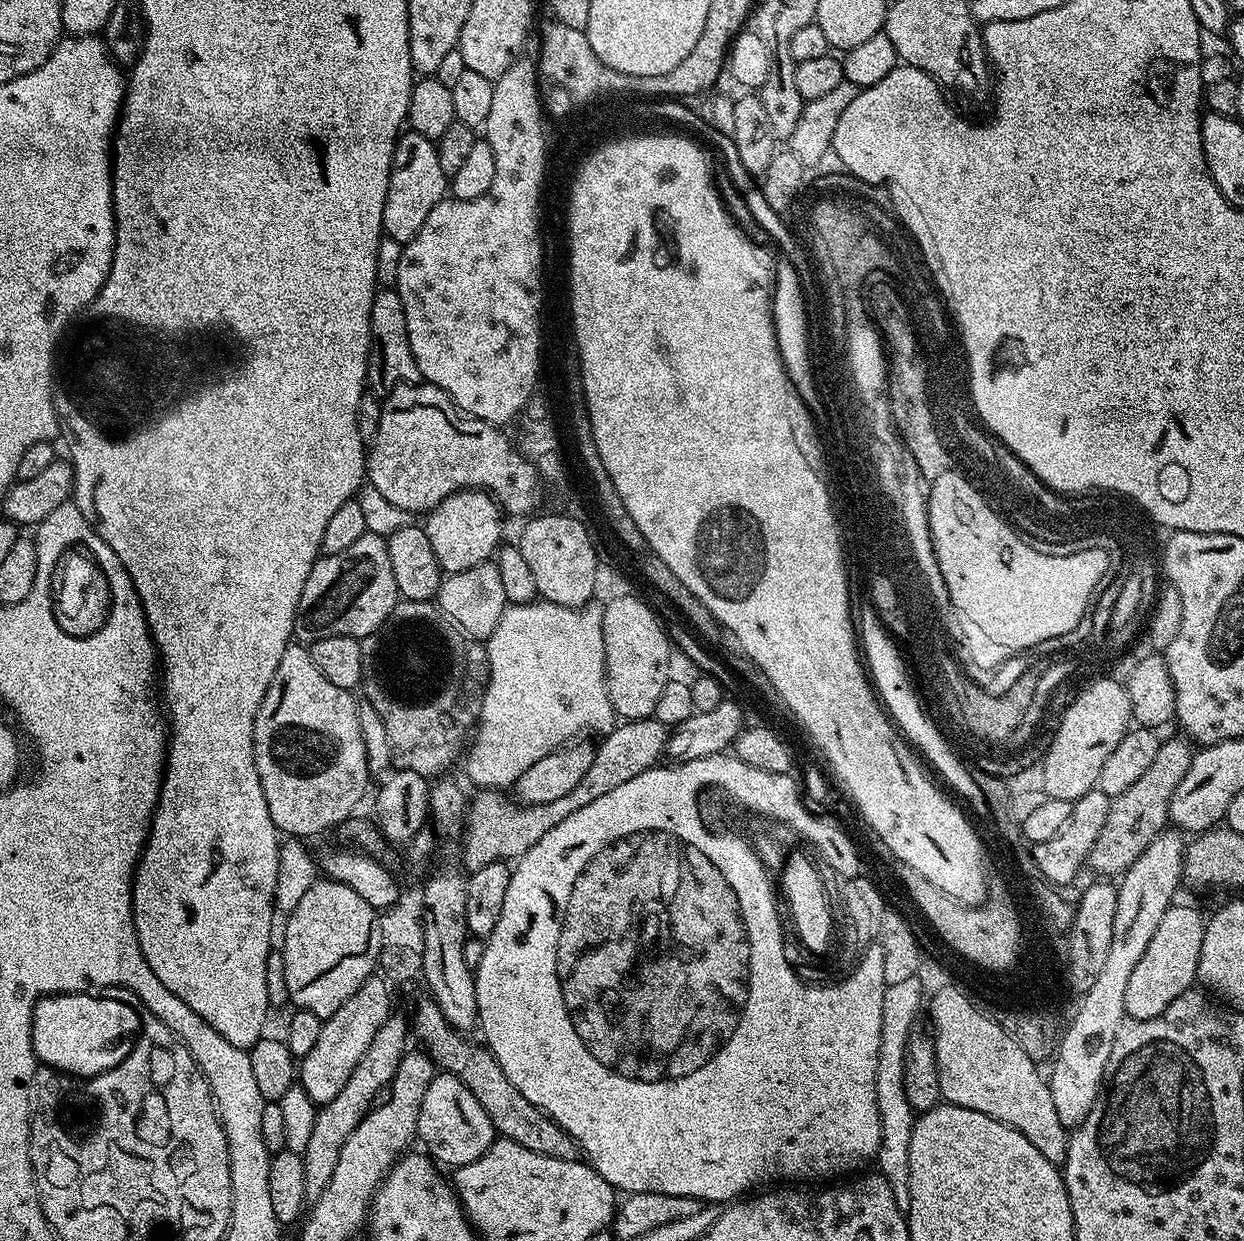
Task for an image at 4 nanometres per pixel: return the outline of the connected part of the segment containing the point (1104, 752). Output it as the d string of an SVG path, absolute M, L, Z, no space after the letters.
M1096 680L1089 688L1082 689L1065 710L1052 740L1047 741L1047 752L1042 757L1042 791L1045 797L1073 802L1081 800L1091 788L1096 787L1096 779L1106 757L1113 752L1114 746L1118 746L1118 742L1122 742L1132 723L1128 690L1121 681L1119 684L1116 680Z

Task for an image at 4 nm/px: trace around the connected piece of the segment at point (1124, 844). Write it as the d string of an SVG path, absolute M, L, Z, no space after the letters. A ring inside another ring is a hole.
M1187 739L1167 740L1161 743L1158 758L1130 790L1122 790L1122 794L1112 797L1112 809L1106 814L1106 826L1102 826L1102 834L1098 834L1098 842L1094 842L1094 850L1090 850L1087 867L1093 868L1100 878L1119 878L1154 842L1154 838L1165 831L1169 823L1168 806L1178 782L1186 778L1186 770L1190 770L1190 762L1194 748Z

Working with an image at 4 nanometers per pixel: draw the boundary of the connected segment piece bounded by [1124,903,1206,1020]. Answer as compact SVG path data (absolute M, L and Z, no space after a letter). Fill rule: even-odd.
M1177 903L1162 914L1162 923L1154 938L1150 938L1150 946L1146 946L1146 954L1134 966L1134 974L1130 974L1130 983L1126 986L1125 1013L1134 1020L1149 1020L1166 1010L1174 998L1189 991L1197 983L1198 954L1202 954L1202 938L1204 937L1205 917L1200 917L1196 908L1187 908Z

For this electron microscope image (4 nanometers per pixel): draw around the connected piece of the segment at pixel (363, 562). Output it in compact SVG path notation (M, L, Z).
M369 530L362 538L358 538L358 542L354 542L354 546L342 550L342 554L330 554L317 559L310 570L310 578L306 578L306 586L302 586L302 598L298 602L292 634L305 646L322 638L363 638L386 622L397 602L388 541L375 530Z

